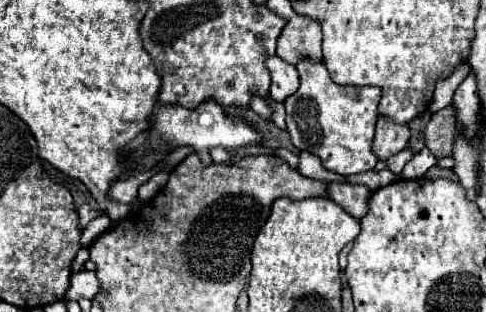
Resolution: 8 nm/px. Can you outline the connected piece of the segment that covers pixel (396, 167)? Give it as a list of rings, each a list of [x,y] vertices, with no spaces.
[[[407,146],[407,148],[403,148],[399,154],[395,154],[395,156],[387,158],[387,168],[389,168],[397,178],[401,178],[403,166],[405,166],[411,158],[413,158],[413,150]]]

